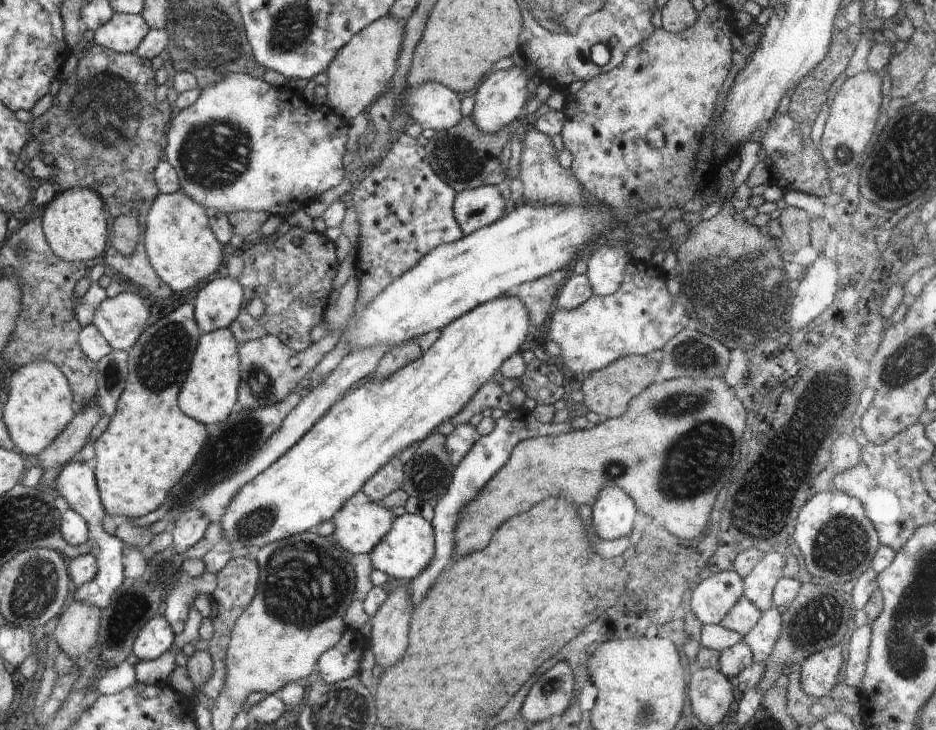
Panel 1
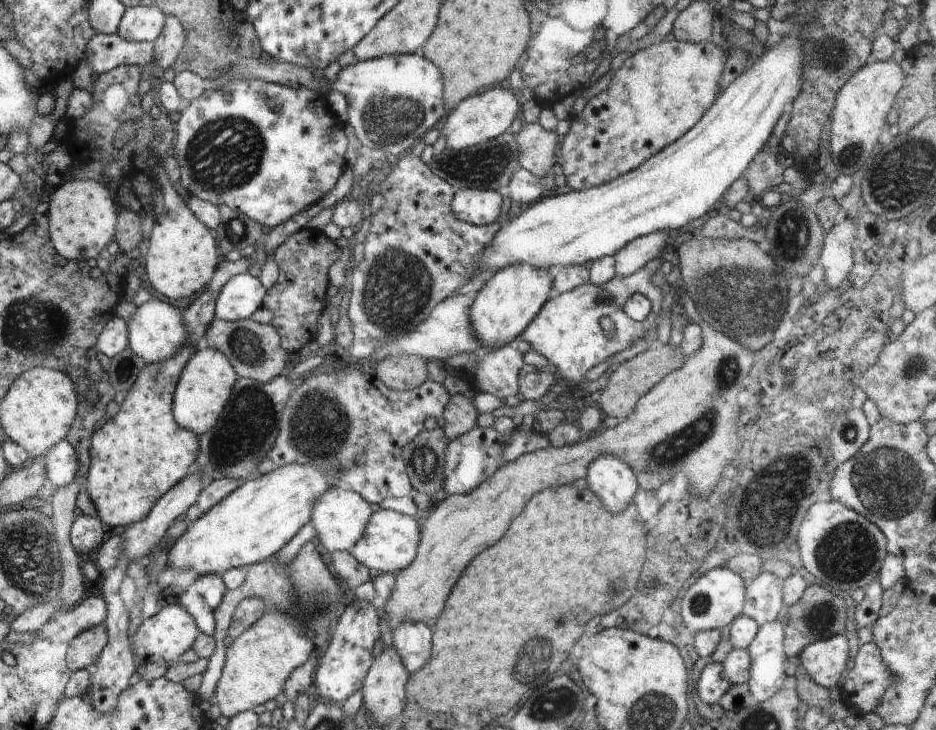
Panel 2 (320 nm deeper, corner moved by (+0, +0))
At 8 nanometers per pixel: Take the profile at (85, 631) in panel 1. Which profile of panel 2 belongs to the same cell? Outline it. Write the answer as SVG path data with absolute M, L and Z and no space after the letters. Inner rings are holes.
M99 624L84 631L84 636L80 636L76 644L72 644L72 652L67 652L68 668L75 673L94 666L109 638L106 624Z

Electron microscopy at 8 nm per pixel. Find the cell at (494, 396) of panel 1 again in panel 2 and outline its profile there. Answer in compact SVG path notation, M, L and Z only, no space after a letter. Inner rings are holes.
M458 394L450 397L442 414L444 418L443 430L449 441L472 430L478 420L477 410L471 402L472 394Z

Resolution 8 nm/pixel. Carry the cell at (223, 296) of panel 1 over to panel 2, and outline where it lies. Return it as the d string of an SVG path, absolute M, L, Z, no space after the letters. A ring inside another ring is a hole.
M249 272L230 277L217 296L215 318L223 321L249 319L263 306L266 293L258 277Z

